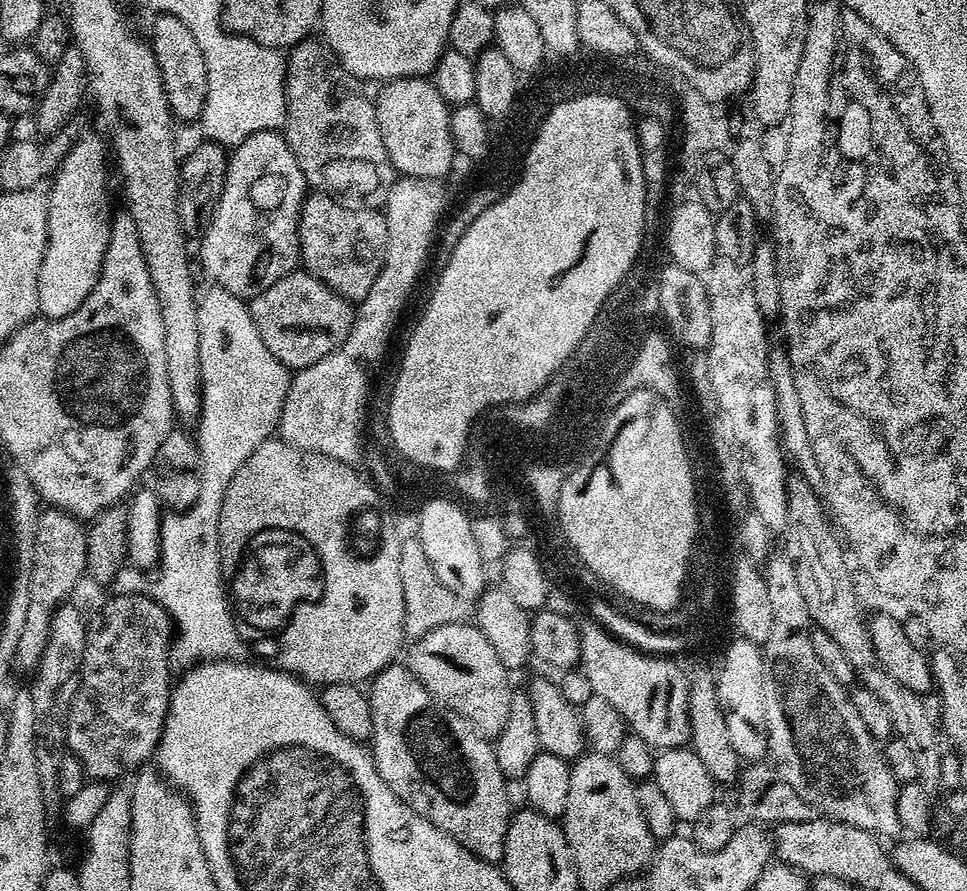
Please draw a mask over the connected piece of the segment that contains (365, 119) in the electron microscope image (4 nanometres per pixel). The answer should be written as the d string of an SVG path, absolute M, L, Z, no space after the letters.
M305 38L287 53L287 76L285 78L285 100L286 100L286 121L282 127L282 135L287 140L290 150L294 154L294 158L298 162L298 166L304 175L304 183L309 189L315 190L317 193L331 196L340 201L348 208L374 208L383 209L388 202L388 195L394 183L394 169L392 163L388 160L388 151L382 142L382 130L378 130L378 122L376 121L376 105L371 99L367 100L367 95L347 95L338 91L334 80L328 77L328 72L324 69L324 56L320 53L318 45L312 41L312 38Z

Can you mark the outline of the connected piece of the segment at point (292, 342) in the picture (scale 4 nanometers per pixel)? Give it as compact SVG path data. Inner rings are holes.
M307 270L283 276L274 286L251 297L250 307L266 350L289 370L309 368L329 356L348 337L354 319L353 305Z

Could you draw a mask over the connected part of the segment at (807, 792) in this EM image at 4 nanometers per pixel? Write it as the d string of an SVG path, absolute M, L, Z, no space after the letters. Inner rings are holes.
M776 550L771 553L766 561L766 569L763 571L764 581L766 582L766 594L770 594L770 607L772 608L774 619L770 625L770 638L762 645L764 654L764 673L762 674L762 690L764 691L764 701L766 702L766 726L768 727L768 750L771 763L781 779L785 780L790 786L801 795L803 800L814 805L825 817L834 821L840 821L857 827L858 830L868 831L877 838L884 836L901 835L902 825L900 822L900 789L896 776L891 772L891 766L885 760L885 753L881 745L871 736L869 730L863 725L862 718L855 705L852 704L846 688L839 684L832 676L830 670L823 665L811 645L813 620L806 606L806 601L802 598L801 587L798 586L797 575L791 560L783 551Z

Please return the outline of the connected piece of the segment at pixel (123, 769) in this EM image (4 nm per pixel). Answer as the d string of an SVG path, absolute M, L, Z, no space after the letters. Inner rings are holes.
M123 593L113 595L113 599L106 603L87 623L86 645L83 647L83 664L80 667L79 690L76 691L67 722L67 742L71 755L78 757L85 775L96 782L113 782L132 770L141 769L147 759L155 755L156 747L160 744L161 734L164 732L165 718L168 716L168 706L171 700L172 677L170 678L170 652L172 650L172 632L174 636L174 621L169 612L151 595L143 593Z

